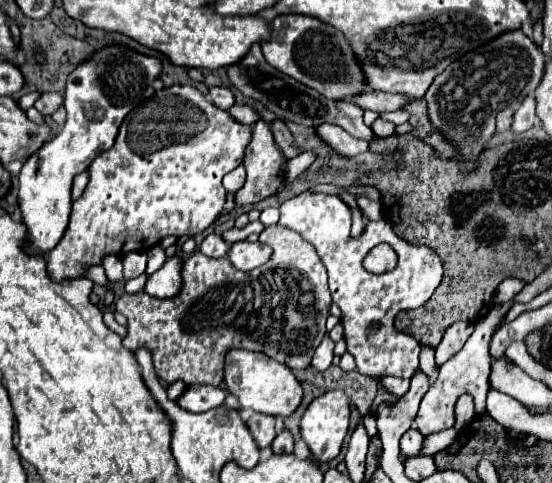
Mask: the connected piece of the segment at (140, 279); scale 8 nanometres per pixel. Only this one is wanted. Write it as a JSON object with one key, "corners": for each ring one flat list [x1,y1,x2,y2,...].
{"corners":[[143,273,136,278,127,280,125,282,125,292,129,294,142,292,144,290,147,278,148,276,146,275,146,273]]}

